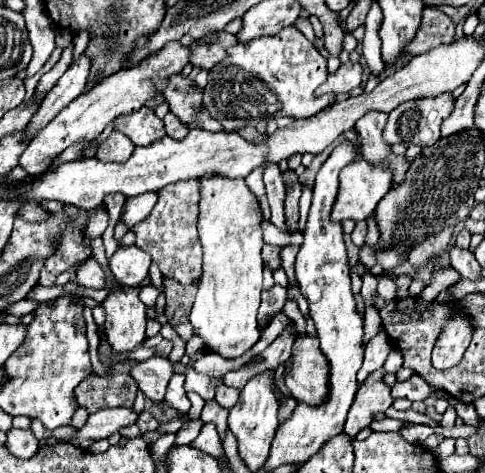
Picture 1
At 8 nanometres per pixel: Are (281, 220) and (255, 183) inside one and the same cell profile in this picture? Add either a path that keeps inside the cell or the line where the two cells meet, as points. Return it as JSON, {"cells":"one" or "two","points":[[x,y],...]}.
{"cells":"two","points":[[266,167],[265,172],[263,173],[263,181],[265,183],[265,191],[267,191],[269,207],[271,207],[271,220]]}

